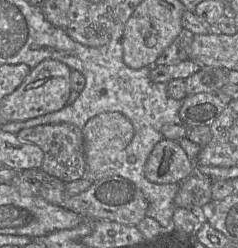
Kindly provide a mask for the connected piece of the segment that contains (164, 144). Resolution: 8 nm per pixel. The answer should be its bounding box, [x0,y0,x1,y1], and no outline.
[145,140,194,183]

